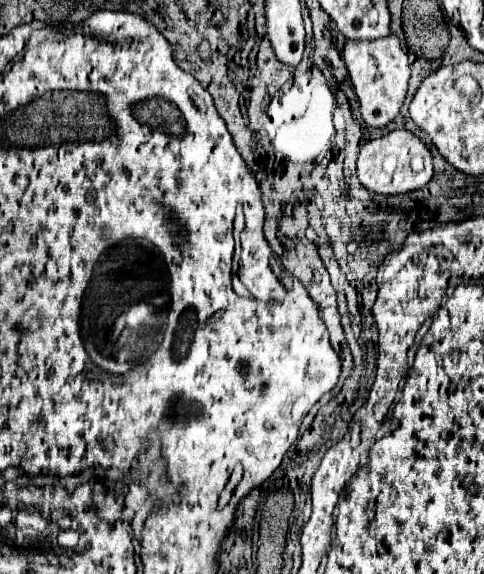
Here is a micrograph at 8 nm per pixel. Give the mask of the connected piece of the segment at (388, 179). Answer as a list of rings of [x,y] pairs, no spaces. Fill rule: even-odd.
[[[393,129],[391,133],[367,141],[361,147],[357,159],[357,177],[361,185],[379,195],[399,195],[421,189],[433,175],[433,159],[425,143],[405,129]]]

